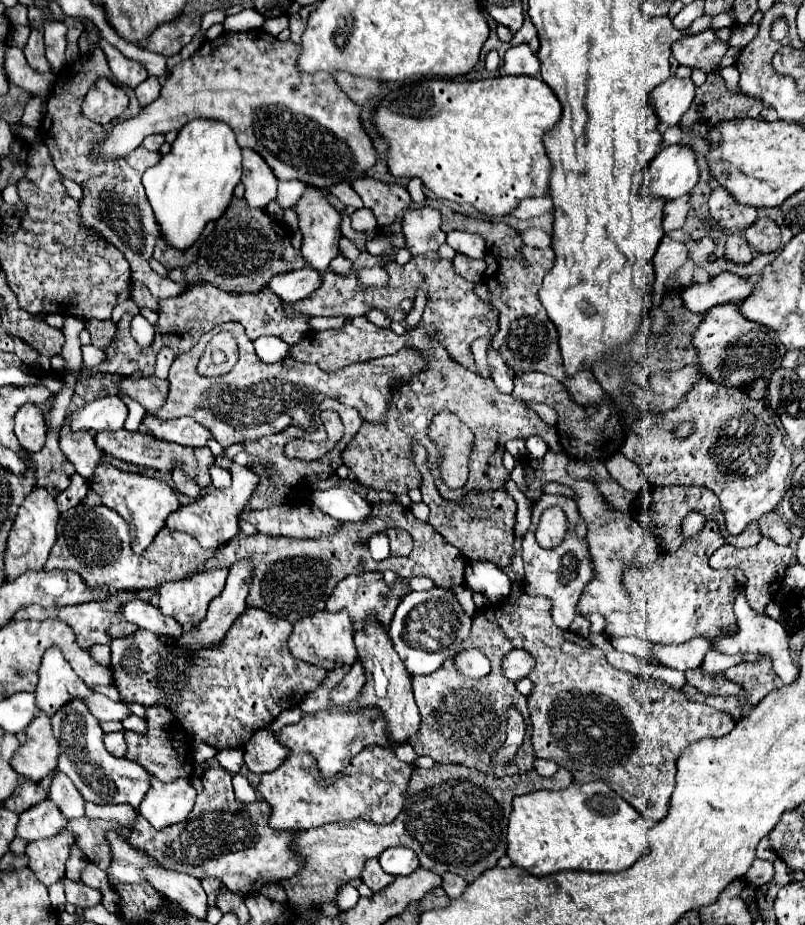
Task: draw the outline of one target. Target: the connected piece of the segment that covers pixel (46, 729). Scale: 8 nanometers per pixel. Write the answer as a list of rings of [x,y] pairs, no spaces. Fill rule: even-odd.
[[[40,711],[26,727],[26,741],[16,751],[12,767],[18,775],[28,777],[32,781],[40,781],[56,769],[58,753],[60,745],[54,737],[50,717]]]

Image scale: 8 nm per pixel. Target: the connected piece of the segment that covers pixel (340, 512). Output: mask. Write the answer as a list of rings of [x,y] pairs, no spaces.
[[[346,487],[312,491],[312,503],[338,521],[364,521],[370,513],[370,505]]]

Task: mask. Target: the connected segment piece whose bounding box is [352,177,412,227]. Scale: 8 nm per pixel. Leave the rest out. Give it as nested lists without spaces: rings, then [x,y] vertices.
[[[362,177],[352,181],[352,187],[362,197],[364,207],[374,213],[378,227],[392,225],[396,221],[396,213],[412,205],[412,199],[402,185],[388,185],[372,177]]]

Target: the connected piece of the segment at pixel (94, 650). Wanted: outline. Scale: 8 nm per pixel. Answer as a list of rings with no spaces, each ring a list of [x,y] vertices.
[[[92,645],[88,649],[88,653],[98,665],[104,665],[104,667],[110,665],[110,647],[108,645]]]

